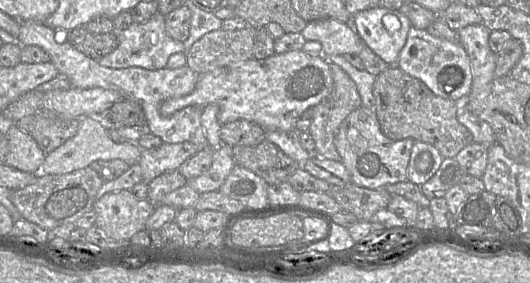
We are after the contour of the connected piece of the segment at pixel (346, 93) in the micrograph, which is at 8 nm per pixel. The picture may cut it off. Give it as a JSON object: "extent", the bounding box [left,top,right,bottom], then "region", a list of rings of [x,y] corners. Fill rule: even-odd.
{"extent":[309,62,362,161],"region":[[[329,62],[333,88],[330,94],[314,109],[309,133],[315,141],[315,153],[319,157],[341,161],[335,146],[335,137],[342,122],[350,113],[362,106],[355,82],[338,66]]]}

